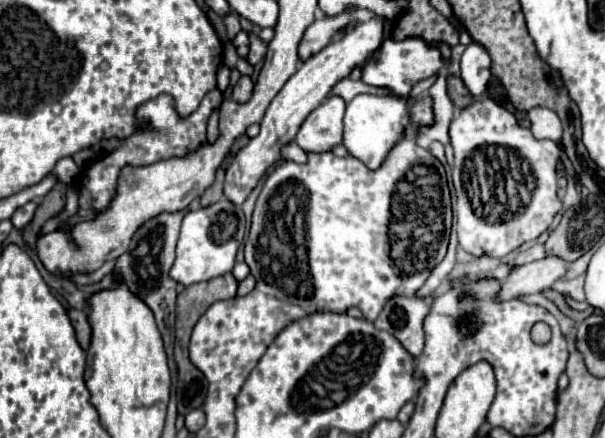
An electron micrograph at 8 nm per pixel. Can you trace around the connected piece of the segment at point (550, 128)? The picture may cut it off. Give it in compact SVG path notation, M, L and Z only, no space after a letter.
M533 107L527 115L531 121L531 133L535 135L535 139L551 139L551 141L561 139L561 121L551 109Z

